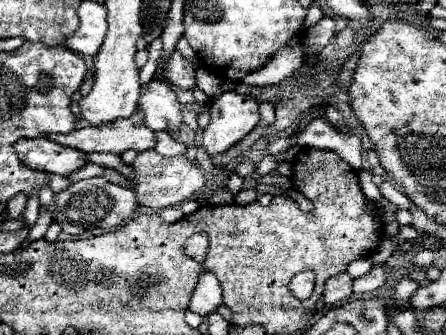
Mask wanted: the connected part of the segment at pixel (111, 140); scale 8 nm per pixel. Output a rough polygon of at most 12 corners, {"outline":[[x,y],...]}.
{"outline":[[144,114],[50,140],[82,152],[152,150]]}

